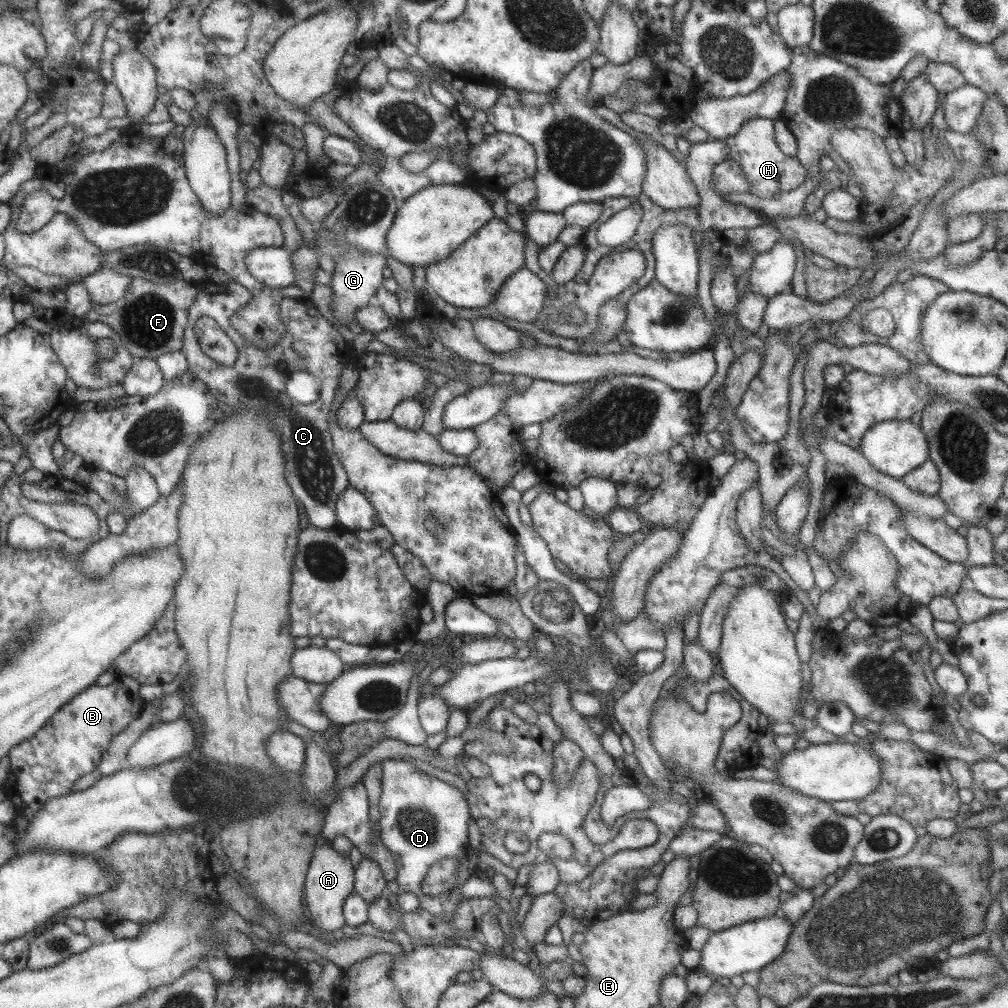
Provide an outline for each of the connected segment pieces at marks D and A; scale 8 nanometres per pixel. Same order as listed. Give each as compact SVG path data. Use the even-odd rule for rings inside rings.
M385 759L380 765L382 777L378 802L378 838L394 860L394 889L415 894L420 907L435 918L450 918L462 900L461 886L477 870L479 860L477 850L469 845L467 838L467 824L472 816L465 795L451 784L427 775L404 759ZM441 857L458 860L456 883L451 890L439 896L423 894L420 884L426 870Z
M323 840L319 847L315 847L304 880L304 900L311 916L311 931L337 930L343 926L344 916L342 906L345 898L352 893L354 870L348 858L339 856L331 847L329 841Z

